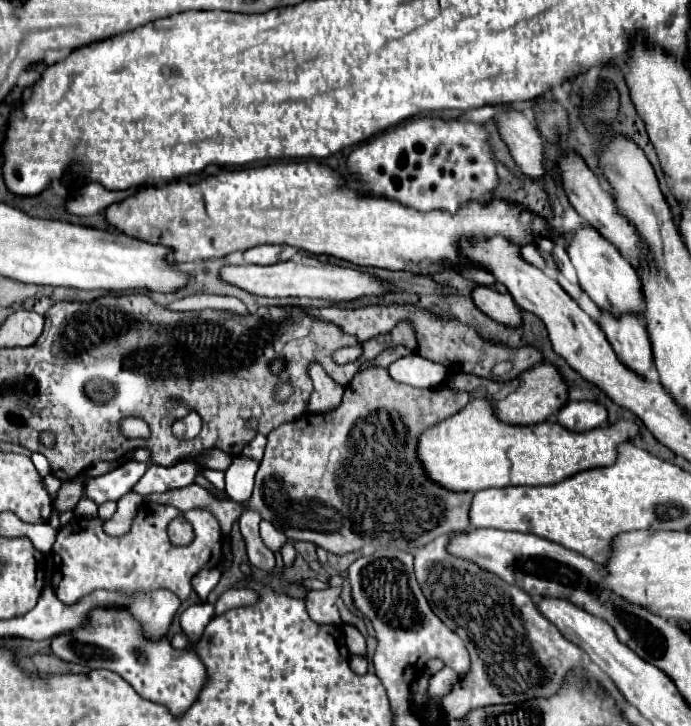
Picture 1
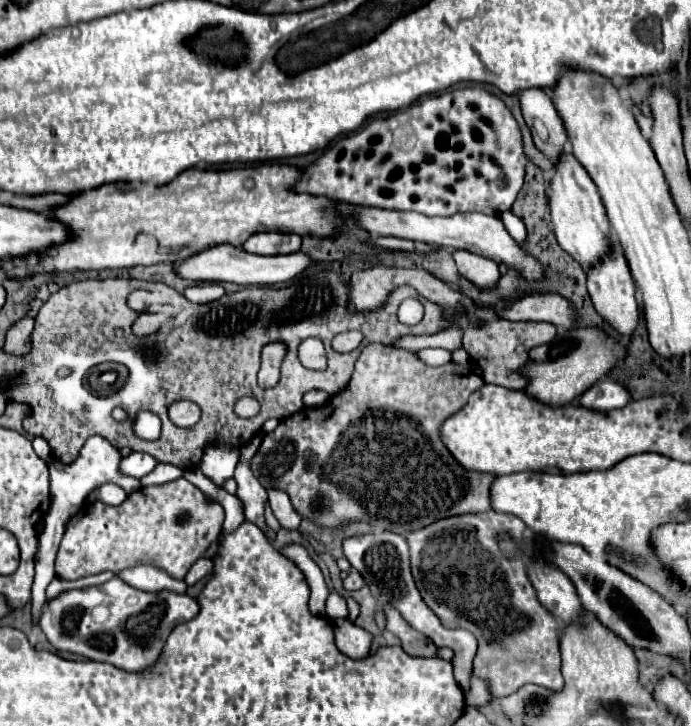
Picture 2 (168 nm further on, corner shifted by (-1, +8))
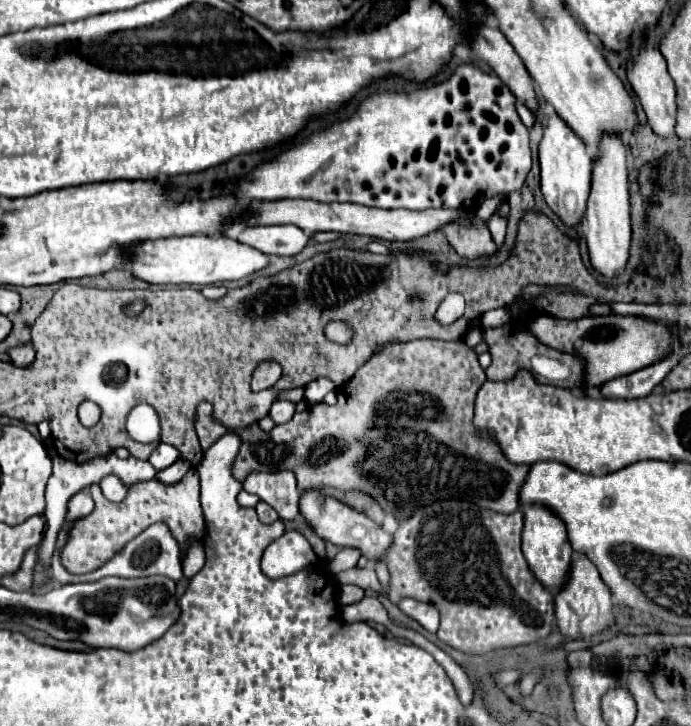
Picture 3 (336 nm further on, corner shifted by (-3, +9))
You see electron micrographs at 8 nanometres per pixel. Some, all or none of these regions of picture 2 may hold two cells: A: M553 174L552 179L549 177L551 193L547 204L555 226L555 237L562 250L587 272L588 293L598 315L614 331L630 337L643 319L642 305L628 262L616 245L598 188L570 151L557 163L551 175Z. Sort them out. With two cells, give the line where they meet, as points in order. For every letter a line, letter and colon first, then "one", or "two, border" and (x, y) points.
A: two, border (616, 247), (602, 260), (588, 272)

